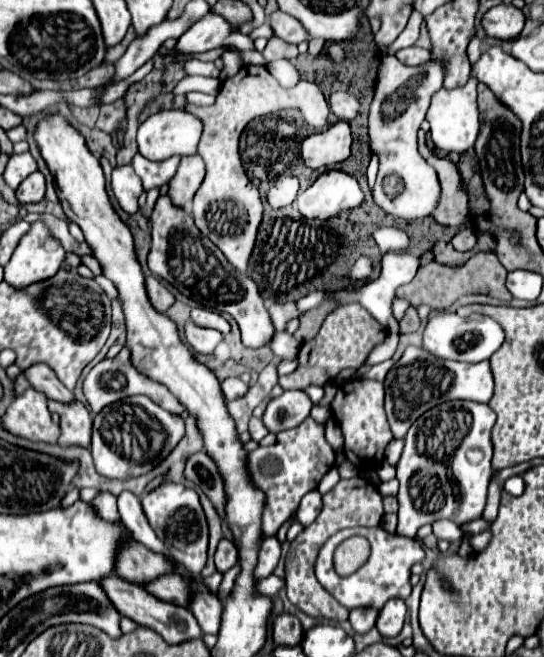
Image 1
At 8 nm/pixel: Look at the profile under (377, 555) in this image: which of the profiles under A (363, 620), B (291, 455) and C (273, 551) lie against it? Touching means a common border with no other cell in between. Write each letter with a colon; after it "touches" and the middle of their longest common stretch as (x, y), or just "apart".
A: touches (365, 606)
B: apart
C: apart

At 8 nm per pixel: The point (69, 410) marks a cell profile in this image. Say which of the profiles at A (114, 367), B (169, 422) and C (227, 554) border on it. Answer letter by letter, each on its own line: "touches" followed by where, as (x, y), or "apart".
A: touches (88, 409)
B: touches (91, 431)
C: apart

